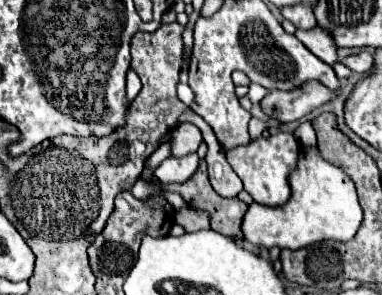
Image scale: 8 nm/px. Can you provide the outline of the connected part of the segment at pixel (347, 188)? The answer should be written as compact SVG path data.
M308 147L298 155L296 169L290 173L290 189L292 195L288 203L280 207L264 207L252 203L244 215L242 231L246 241L258 247L288 247L288 249L302 249L312 243L320 243L326 239L336 241L350 241L358 225L362 221L362 209L358 205L356 189L352 179L338 169L336 165L328 163L318 147Z

